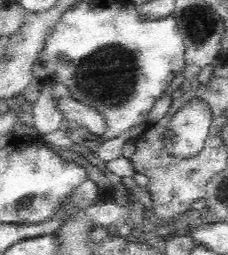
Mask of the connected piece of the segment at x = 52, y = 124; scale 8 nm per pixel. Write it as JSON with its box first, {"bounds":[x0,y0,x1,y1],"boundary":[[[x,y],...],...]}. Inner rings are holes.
{"bounds":[32,87,64,136],"boundary":[[[43,87],[41,95],[32,104],[34,129],[41,136],[60,130],[64,116],[61,114],[61,110],[57,108],[57,102],[58,98],[52,96],[52,90],[49,87]]]}

